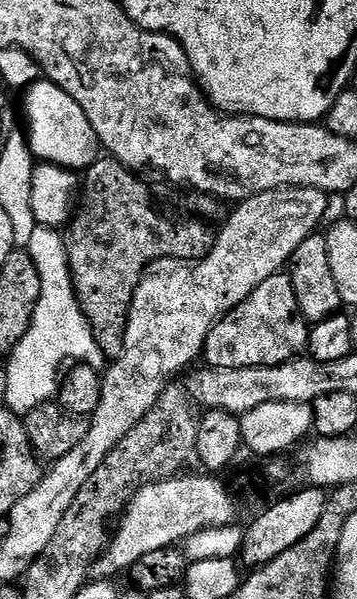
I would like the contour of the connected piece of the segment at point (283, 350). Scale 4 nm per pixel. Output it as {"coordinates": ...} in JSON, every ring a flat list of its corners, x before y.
{"coordinates":[[288,274,267,277,234,311,228,311,209,331,203,359,219,369,270,367,304,356,309,345,310,324,301,316,295,285]]}

